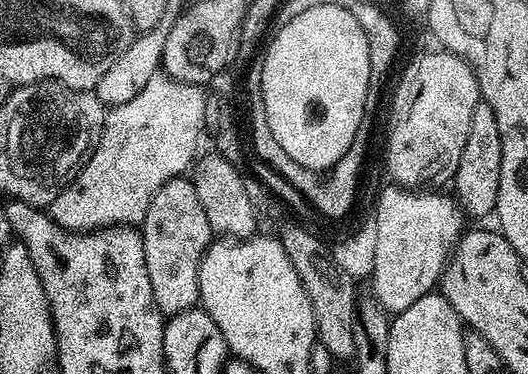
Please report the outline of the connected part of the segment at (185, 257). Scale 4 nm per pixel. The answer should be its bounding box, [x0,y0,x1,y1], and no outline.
[141,176,213,318]

